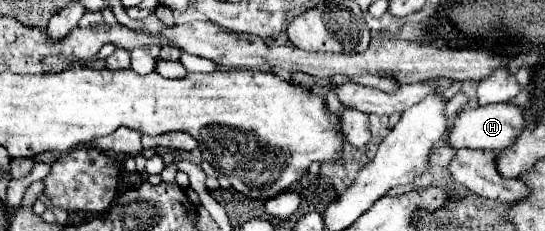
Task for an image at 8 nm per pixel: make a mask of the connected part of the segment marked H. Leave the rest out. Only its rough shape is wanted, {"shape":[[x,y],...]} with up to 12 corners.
{"shape":[[508,103],[462,109],[452,149],[498,151],[524,129],[524,109]]}

